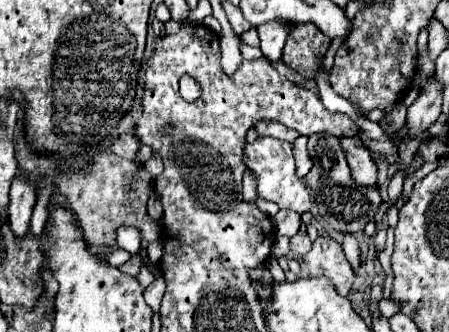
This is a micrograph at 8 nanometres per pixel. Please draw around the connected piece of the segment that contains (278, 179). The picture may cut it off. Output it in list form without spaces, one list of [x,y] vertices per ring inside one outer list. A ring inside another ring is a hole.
[[[256,138],[252,144],[243,148],[243,164],[256,178],[258,198],[278,204],[280,208],[288,208],[294,212],[308,212],[312,208],[312,196],[308,188],[296,176],[294,166],[294,146],[290,142],[282,142],[278,138]]]

